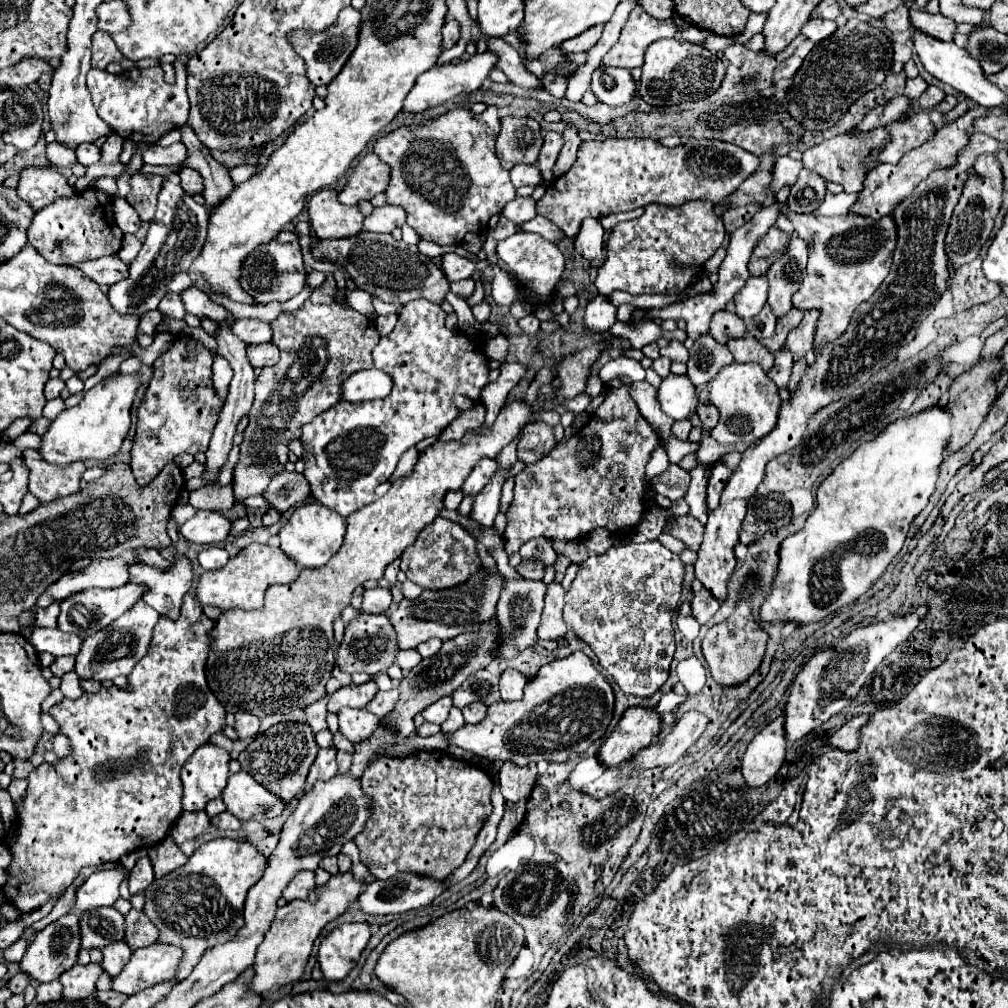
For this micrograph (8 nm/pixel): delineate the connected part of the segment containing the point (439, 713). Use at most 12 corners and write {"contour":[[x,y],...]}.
{"contour":[[443,696],[421,712],[427,722],[443,724],[451,710],[451,696]]}

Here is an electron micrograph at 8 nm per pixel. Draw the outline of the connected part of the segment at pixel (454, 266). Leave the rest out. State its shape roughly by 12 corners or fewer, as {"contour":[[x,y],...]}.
{"contour":[[443,254],[441,270],[447,280],[471,278],[473,270],[483,270],[475,262],[455,254]]}

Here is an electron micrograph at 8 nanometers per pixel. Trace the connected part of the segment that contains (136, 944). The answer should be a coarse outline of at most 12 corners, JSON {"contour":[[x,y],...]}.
{"contour":[[139,910],[125,916],[125,942],[143,948],[157,942],[155,924]]}

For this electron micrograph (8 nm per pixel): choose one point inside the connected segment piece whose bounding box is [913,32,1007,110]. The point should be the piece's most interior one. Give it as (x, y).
(949, 63)

